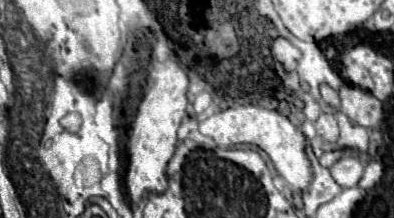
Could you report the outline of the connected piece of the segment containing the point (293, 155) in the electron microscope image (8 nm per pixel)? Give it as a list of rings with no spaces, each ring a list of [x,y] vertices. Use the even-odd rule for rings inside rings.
[[[239,105],[225,111],[219,111],[205,121],[199,123],[199,133],[211,137],[219,147],[231,147],[231,145],[257,145],[263,149],[269,159],[273,161],[277,173],[293,187],[293,189],[307,189],[311,183],[311,165],[305,157],[305,137],[303,133],[279,111],[263,109],[257,105]]]

